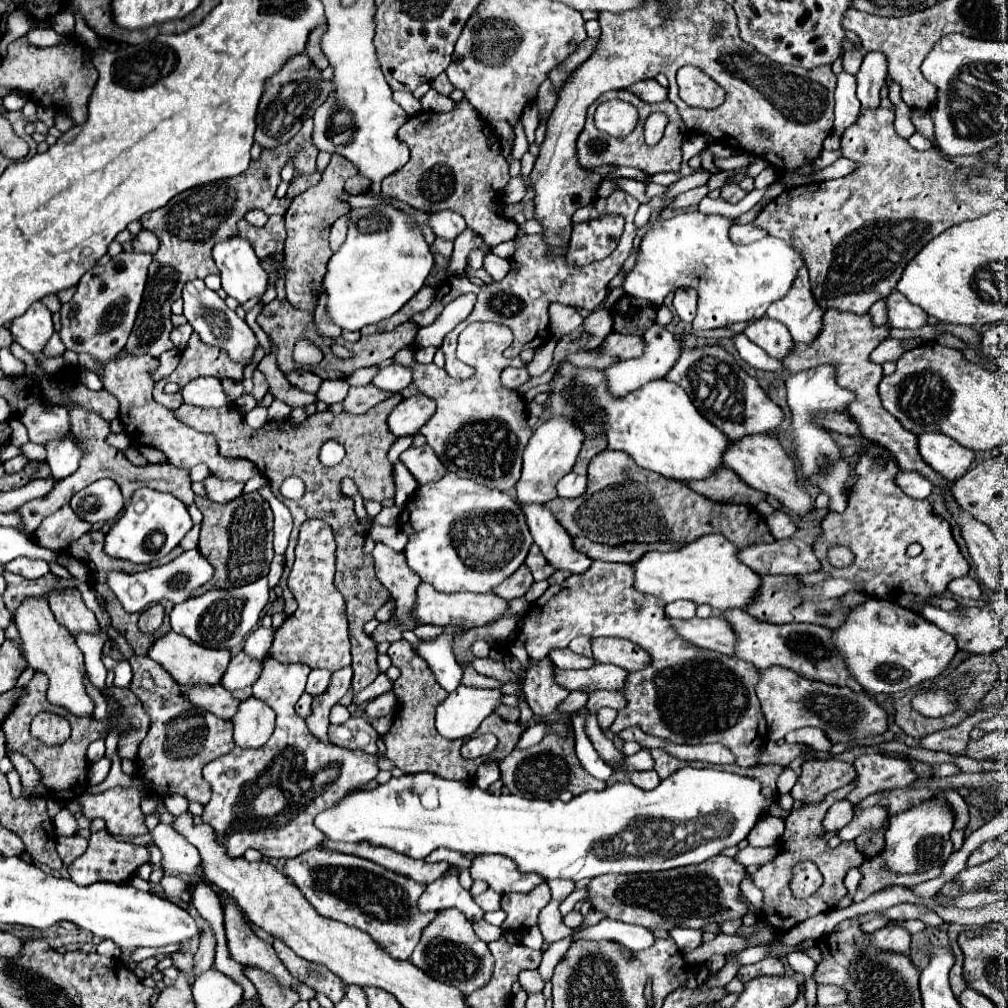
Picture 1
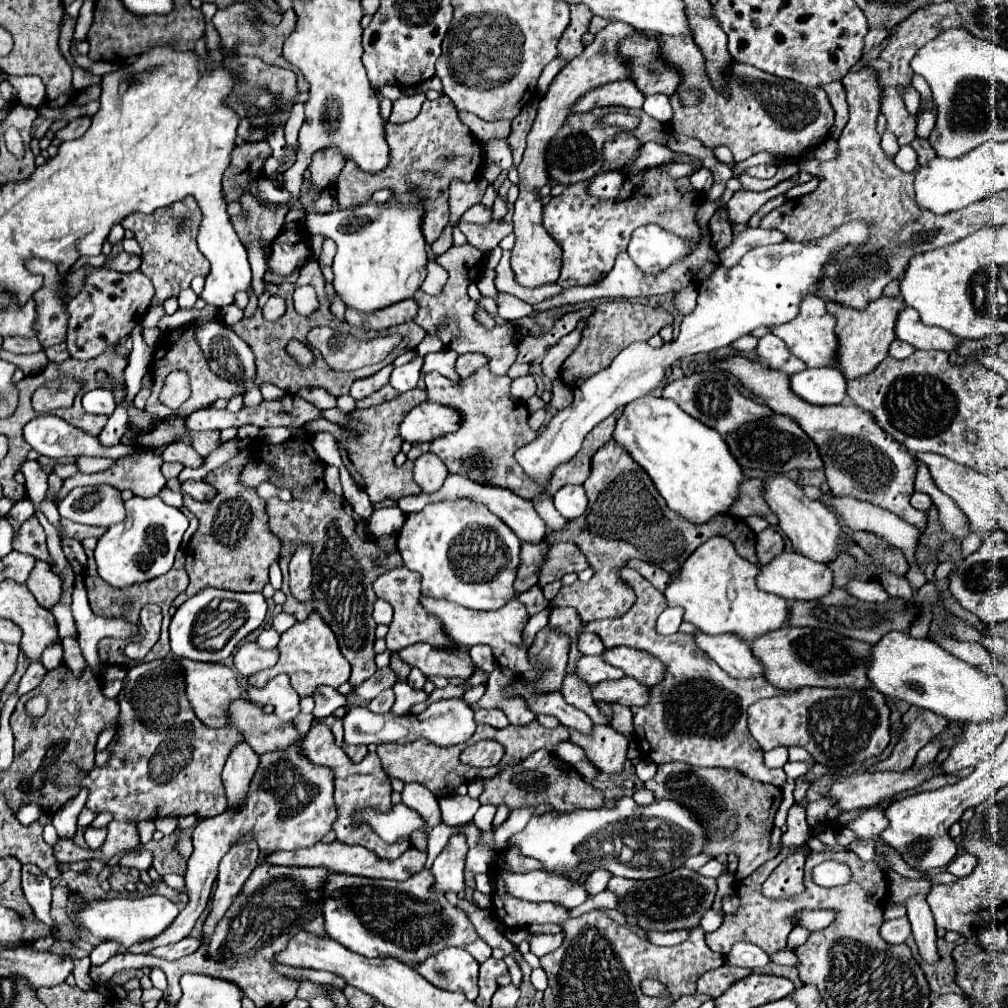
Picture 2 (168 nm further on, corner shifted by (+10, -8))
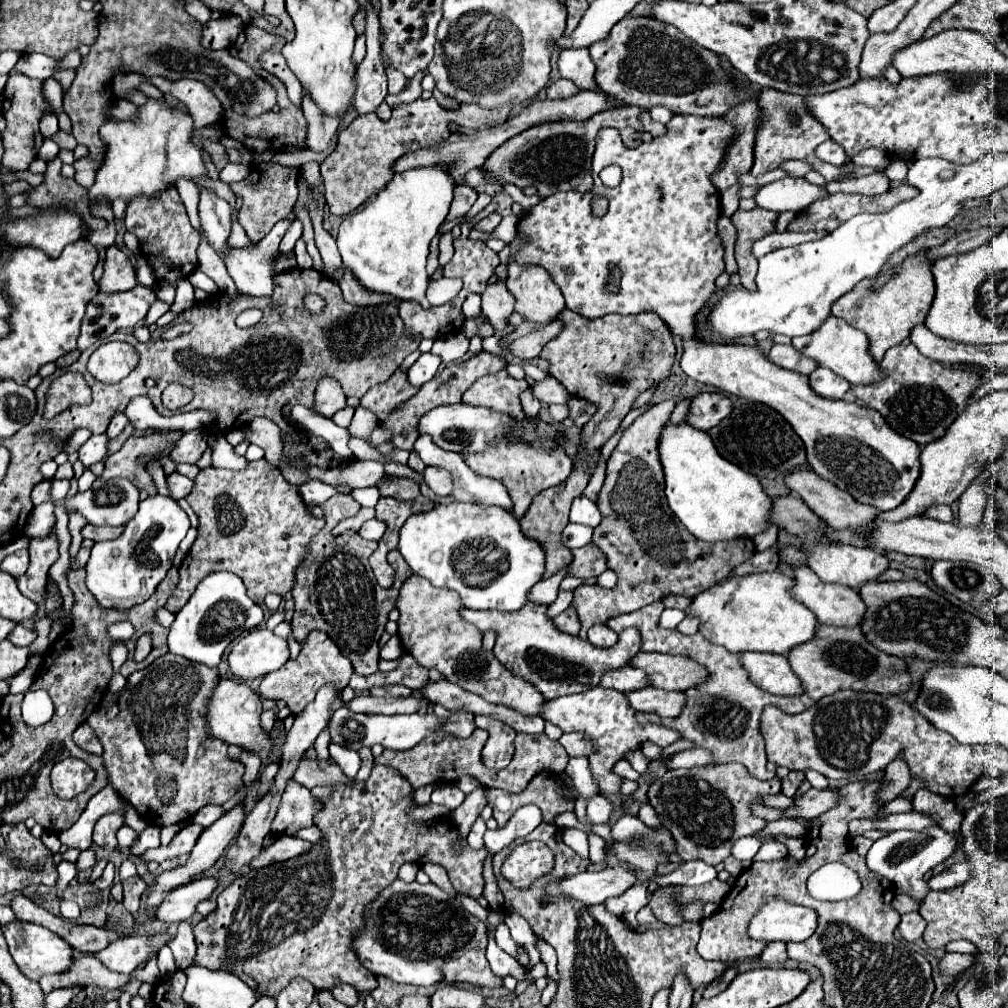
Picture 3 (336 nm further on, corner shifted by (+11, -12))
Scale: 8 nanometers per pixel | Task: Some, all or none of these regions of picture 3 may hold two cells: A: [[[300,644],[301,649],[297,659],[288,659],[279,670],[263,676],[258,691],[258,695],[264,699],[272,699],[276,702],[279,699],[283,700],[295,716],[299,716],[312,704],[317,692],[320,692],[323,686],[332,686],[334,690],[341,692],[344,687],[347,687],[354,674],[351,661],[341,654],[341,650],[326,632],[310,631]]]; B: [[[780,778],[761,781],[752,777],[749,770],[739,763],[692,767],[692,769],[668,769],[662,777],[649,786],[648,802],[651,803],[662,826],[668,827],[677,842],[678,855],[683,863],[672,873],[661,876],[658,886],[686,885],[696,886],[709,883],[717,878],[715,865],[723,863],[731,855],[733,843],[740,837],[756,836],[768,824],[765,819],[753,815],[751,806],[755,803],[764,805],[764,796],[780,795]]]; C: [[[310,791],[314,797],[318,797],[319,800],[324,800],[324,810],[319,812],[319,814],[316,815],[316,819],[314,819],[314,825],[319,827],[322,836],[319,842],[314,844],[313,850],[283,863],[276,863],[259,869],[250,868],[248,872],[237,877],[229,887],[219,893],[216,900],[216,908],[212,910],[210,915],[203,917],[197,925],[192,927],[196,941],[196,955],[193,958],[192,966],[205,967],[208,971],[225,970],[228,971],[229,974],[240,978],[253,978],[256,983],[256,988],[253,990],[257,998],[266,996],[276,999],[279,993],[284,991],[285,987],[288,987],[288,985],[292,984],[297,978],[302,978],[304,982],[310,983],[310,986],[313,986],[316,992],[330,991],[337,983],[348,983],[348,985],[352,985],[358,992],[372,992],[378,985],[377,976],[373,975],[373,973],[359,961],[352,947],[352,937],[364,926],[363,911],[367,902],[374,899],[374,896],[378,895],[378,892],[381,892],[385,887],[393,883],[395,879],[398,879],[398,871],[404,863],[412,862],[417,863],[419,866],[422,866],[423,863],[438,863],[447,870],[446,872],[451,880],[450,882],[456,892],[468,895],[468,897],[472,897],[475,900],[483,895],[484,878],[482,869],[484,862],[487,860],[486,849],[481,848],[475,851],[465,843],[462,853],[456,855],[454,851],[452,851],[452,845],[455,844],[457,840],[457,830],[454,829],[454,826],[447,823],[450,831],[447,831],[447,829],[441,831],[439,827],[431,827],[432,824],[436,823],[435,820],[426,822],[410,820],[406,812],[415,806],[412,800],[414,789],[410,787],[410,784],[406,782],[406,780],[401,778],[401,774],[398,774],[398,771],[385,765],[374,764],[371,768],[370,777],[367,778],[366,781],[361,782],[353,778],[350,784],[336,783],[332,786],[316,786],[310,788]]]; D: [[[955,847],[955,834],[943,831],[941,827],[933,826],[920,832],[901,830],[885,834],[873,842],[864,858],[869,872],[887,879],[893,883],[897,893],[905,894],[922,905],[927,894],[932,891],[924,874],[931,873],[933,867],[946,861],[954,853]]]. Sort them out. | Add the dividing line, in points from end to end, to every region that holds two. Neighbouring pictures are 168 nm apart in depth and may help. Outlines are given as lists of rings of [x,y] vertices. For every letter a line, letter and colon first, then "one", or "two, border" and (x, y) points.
A: one
B: two, border (683, 862), (700, 859), (714, 865)
C: one
D: one

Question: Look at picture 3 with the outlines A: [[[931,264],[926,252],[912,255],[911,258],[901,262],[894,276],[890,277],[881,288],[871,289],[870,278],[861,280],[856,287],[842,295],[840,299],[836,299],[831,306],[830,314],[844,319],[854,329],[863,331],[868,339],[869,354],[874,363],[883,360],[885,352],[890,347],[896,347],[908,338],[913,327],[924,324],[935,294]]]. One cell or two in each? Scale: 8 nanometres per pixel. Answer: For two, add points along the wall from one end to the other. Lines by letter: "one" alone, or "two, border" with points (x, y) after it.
A: one

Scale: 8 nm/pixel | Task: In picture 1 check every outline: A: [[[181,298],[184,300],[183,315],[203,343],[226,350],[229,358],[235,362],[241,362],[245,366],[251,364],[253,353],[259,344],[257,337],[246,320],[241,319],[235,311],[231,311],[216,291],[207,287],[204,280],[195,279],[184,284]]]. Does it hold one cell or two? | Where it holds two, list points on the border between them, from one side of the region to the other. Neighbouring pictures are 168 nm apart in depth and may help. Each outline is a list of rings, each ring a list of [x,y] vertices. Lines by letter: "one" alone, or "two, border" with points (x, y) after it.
A: one

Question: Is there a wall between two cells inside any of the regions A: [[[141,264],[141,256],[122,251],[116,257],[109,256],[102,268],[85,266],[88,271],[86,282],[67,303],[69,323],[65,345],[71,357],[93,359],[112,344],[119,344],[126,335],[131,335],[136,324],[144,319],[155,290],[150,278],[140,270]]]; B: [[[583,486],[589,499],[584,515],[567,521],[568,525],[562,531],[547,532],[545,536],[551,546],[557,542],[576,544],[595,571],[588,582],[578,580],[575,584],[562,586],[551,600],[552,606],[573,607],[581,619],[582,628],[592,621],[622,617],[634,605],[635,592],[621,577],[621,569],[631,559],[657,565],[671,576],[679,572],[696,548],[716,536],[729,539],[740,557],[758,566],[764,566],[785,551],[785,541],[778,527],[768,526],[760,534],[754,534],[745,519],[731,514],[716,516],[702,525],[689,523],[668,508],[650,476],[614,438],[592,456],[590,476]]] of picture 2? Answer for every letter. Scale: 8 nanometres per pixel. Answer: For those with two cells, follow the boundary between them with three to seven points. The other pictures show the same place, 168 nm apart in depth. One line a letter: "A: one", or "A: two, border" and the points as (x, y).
A: two, border (102, 268), (105, 267), (119, 272), (139, 270)
B: two, border (757, 534), (755, 540), (757, 563)

